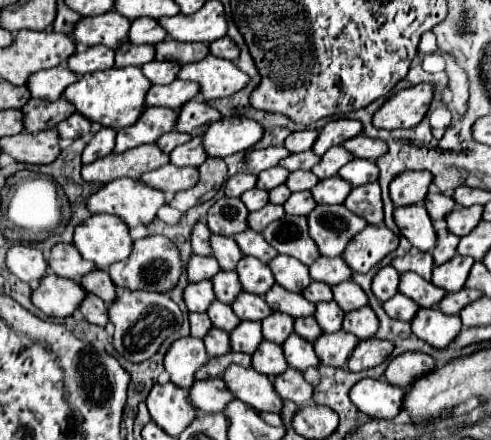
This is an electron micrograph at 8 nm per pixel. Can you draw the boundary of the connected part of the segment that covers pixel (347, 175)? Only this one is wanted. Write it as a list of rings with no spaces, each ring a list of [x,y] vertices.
[[[353,159],[349,165],[345,165],[339,175],[349,181],[353,187],[359,187],[359,185],[367,185],[367,183],[373,183],[379,179],[379,169],[375,163],[367,161],[367,159]]]

